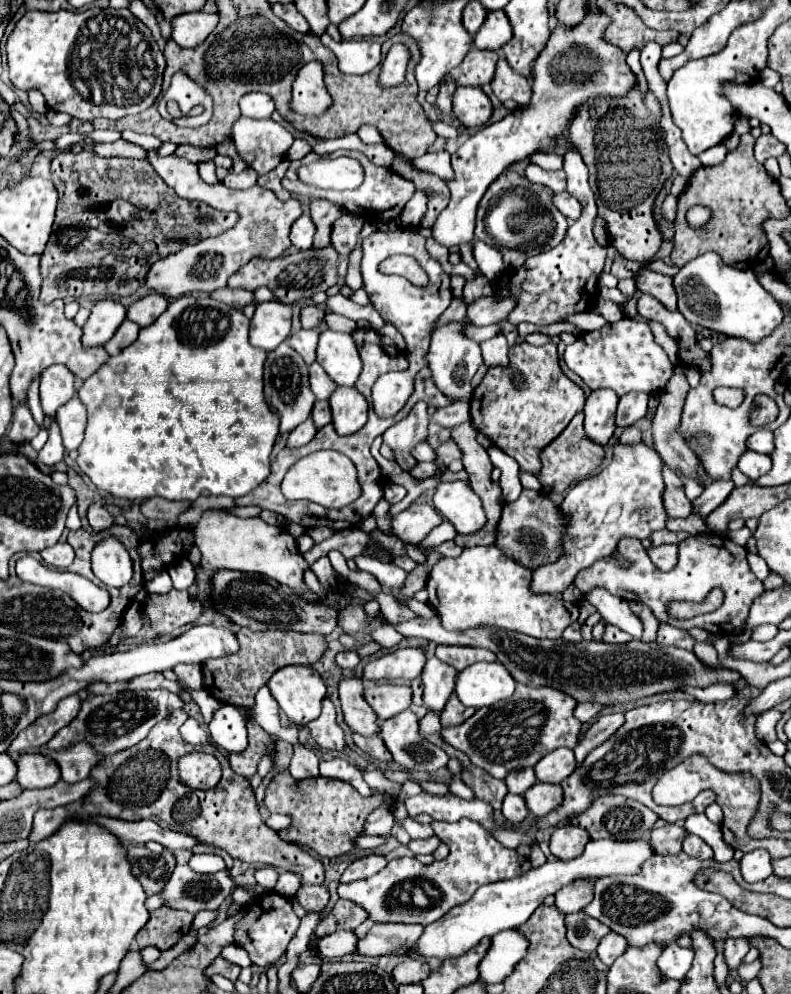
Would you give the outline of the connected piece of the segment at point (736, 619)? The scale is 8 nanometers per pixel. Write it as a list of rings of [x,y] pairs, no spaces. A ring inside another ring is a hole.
[[[701,534],[701,536],[689,536],[679,544],[679,560],[677,566],[671,572],[661,572],[647,556],[645,548],[641,546],[639,540],[635,538],[625,538],[619,540],[615,555],[608,560],[601,560],[591,567],[581,570],[575,577],[574,585],[585,594],[593,586],[605,586],[611,594],[633,600],[633,602],[643,602],[651,608],[655,618],[659,622],[671,624],[675,628],[703,628],[715,636],[729,638],[739,632],[739,628],[745,626],[749,608],[757,596],[765,592],[763,582],[755,578],[755,574],[749,568],[747,562],[747,550],[743,546],[735,546],[729,538],[721,538],[717,534]],[[625,559],[627,566],[622,567],[619,561]],[[711,588],[721,588],[725,592],[723,606],[711,614],[695,616],[689,620],[671,620],[671,616],[665,610],[665,604],[669,600],[691,600],[691,602],[703,602],[705,596],[711,592]]]

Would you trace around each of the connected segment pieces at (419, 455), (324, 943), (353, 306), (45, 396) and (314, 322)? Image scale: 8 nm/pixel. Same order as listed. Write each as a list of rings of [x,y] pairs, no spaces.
[[[421,440],[417,446],[413,446],[413,450],[411,450],[411,456],[415,458],[415,460],[427,460],[427,462],[433,462],[433,456],[435,456],[435,452],[433,452],[433,448],[429,446],[429,442],[427,440]]]
[[[339,930],[329,936],[323,936],[317,948],[323,956],[345,956],[345,954],[353,954],[355,944],[357,944],[357,936],[353,932]]]
[[[336,294],[329,296],[326,306],[331,312],[341,314],[354,321],[360,319],[367,320],[371,324],[371,328],[378,331],[385,325],[385,321],[381,315],[373,308],[373,306],[360,306],[343,295]]]
[[[49,366],[41,374],[41,406],[47,416],[55,416],[57,408],[75,396],[73,374],[63,366]]]
[[[305,306],[301,310],[301,326],[303,328],[317,328],[325,318],[325,312],[317,306]]]

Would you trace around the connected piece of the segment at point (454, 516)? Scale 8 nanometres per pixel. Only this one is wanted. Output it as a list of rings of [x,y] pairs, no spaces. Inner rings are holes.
[[[445,482],[437,486],[433,496],[435,508],[451,520],[459,534],[473,534],[483,530],[487,524],[485,510],[481,506],[481,498],[469,490],[467,482]]]

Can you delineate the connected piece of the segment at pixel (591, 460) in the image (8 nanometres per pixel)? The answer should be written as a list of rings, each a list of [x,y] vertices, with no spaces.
[[[583,412],[575,414],[575,418],[569,422],[569,426],[541,452],[541,470],[539,470],[537,478],[543,486],[543,492],[547,492],[547,494],[565,492],[573,482],[579,482],[579,480],[595,474],[603,462],[603,456],[605,456],[603,448],[593,444],[583,432]]]

